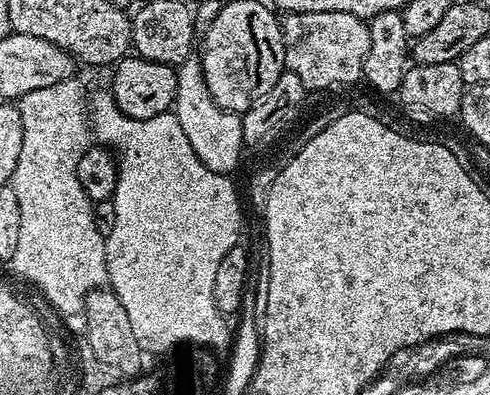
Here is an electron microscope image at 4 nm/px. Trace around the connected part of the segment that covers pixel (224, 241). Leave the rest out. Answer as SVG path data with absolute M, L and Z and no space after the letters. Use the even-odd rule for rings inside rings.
M103 88L103 90L97 91L96 94L92 93L90 95L89 121L94 141L100 146L110 148L119 164L119 179L117 180L117 188L113 199L117 220L113 224L113 232L105 235L107 244L107 282L110 289L114 290L116 296L124 302L124 306L127 306L129 328L133 328L136 346L143 352L148 347L159 350L159 347L168 348L168 343L190 338L191 340L198 339L199 344L209 346L215 352L220 352L223 349L223 351L226 351L232 345L233 330L231 326L227 327L228 319L217 308L217 304L213 300L213 280L217 276L217 267L220 266L225 252L229 252L233 247L240 245L241 235L238 232L225 232L225 216L223 216L223 181L225 180L221 180L221 174L213 176L213 171L205 168L205 164L201 164L201 159L197 157L197 152L193 152L193 147L185 136L185 128L181 128L181 124L177 124L177 116L173 112L153 116L149 120L137 120L133 116L125 116L125 112L121 112L121 108L117 108L110 89Z

